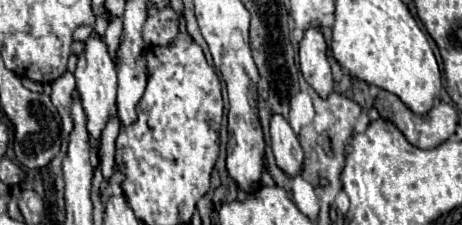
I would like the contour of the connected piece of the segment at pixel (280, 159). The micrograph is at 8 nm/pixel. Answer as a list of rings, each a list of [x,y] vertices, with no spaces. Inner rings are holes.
[[[280,114],[270,116],[270,136],[272,136],[272,152],[276,156],[278,166],[288,176],[300,174],[302,162],[304,162],[304,152],[300,148],[298,136],[294,134],[290,124]]]

